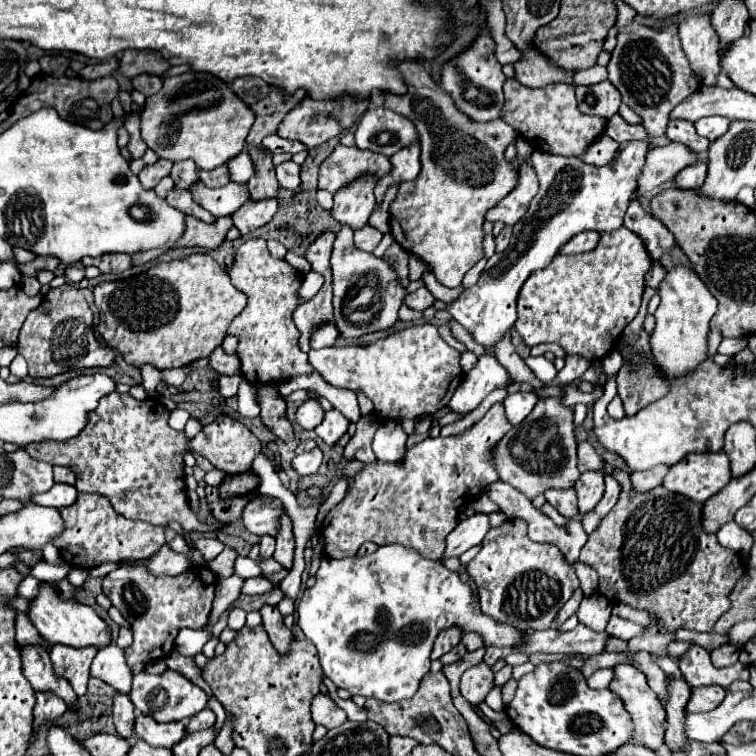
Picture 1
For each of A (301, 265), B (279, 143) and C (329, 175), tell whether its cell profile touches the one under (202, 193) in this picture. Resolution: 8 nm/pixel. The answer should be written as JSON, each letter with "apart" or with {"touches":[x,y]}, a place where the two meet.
{"A":"apart","B":"apart","C":"apart"}

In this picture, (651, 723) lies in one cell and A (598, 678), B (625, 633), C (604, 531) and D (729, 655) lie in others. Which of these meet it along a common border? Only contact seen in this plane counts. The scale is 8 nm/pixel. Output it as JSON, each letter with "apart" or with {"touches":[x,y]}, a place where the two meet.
{"A":{"touches":[612,677]},"B":"apart","C":{"touches":[621,663]},"D":"apart"}

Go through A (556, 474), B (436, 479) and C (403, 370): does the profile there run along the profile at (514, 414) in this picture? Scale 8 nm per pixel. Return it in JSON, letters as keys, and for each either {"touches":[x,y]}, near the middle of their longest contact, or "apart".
{"A":{"touches":[527,415]},"B":{"touches":[505,415]},"C":"apart"}

